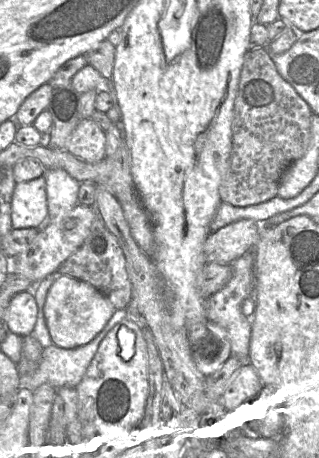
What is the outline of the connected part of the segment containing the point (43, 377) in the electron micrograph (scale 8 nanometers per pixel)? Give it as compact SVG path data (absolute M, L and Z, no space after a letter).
M126 309L117 310L105 327L88 344L64 349L54 344L43 349L38 368L30 376L20 378L20 386L34 391L43 384L58 389L63 386L77 387L82 381L99 345L111 329L128 316Z

